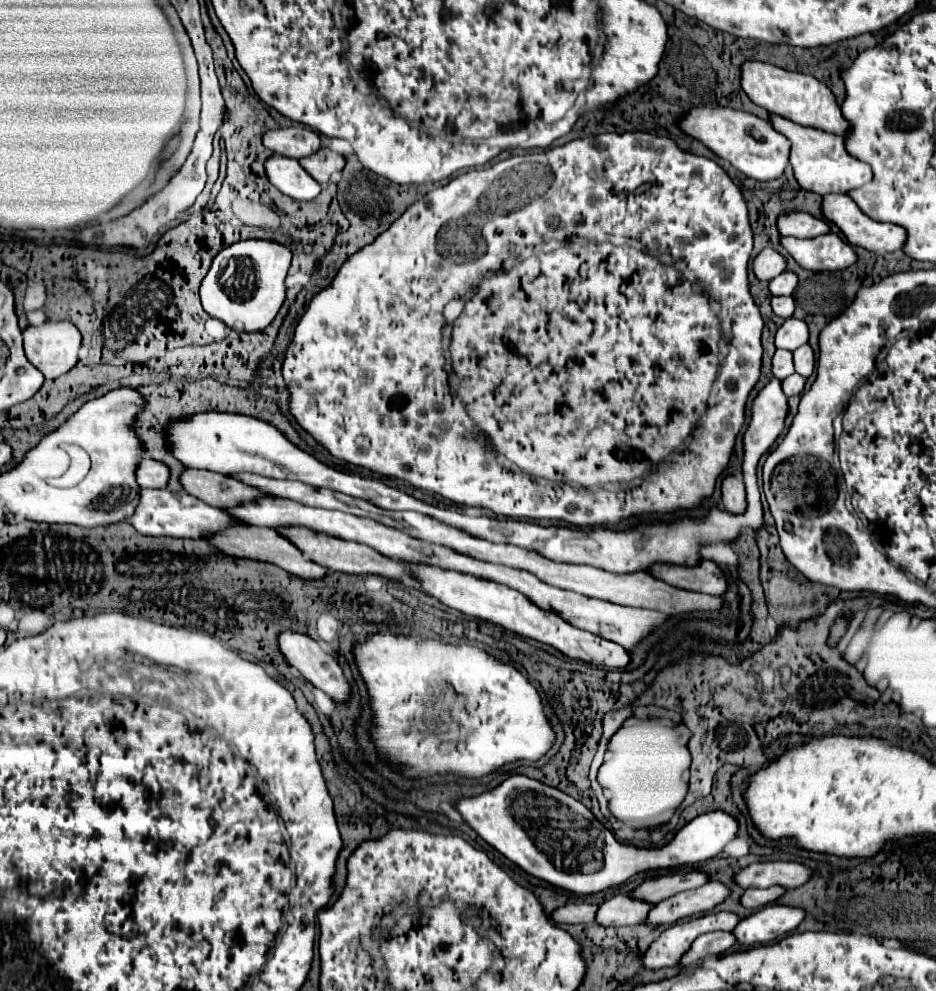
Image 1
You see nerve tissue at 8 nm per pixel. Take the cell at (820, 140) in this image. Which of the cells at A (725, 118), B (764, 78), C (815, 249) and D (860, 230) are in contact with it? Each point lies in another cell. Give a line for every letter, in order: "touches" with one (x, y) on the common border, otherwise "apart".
A: touches (784, 136)
B: touches (804, 125)
C: apart
D: touches (834, 192)

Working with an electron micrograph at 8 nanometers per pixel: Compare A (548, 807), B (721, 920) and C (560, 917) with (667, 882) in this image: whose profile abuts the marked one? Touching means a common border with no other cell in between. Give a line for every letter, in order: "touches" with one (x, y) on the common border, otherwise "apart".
A: touches (672, 870)
B: apart
C: apart

